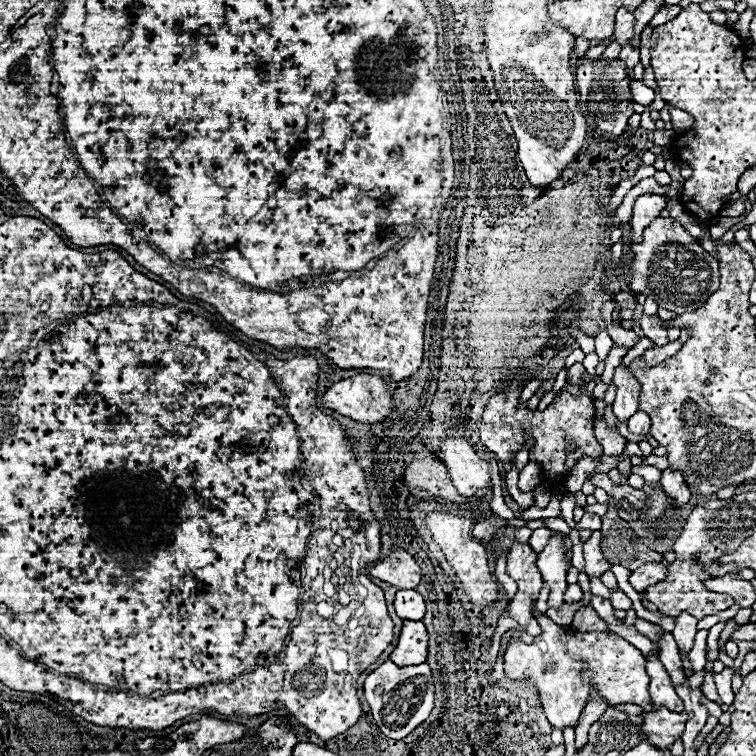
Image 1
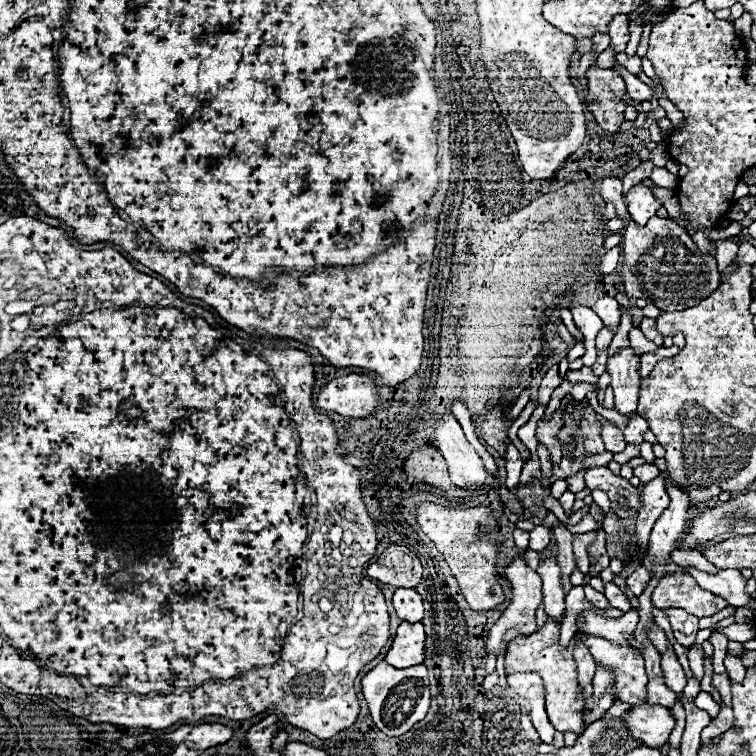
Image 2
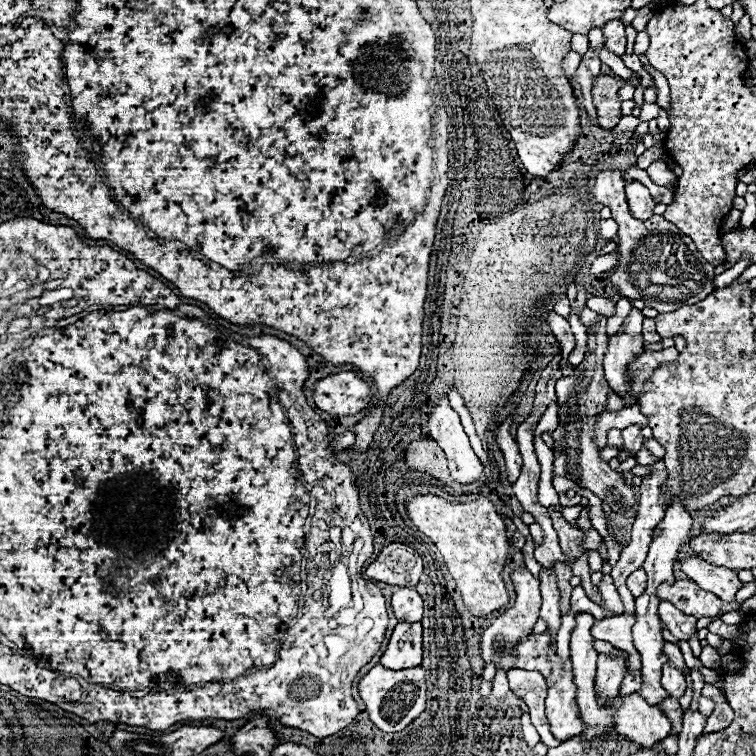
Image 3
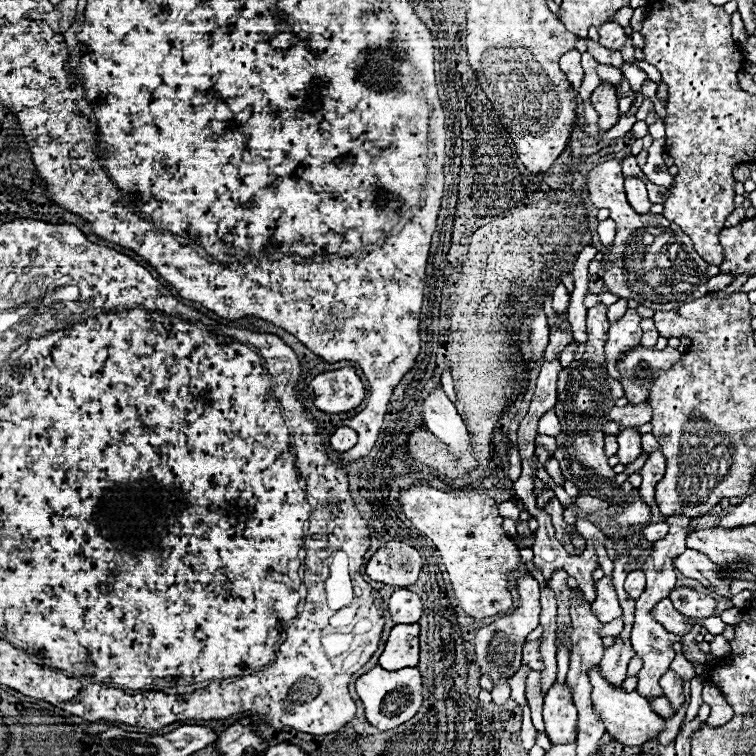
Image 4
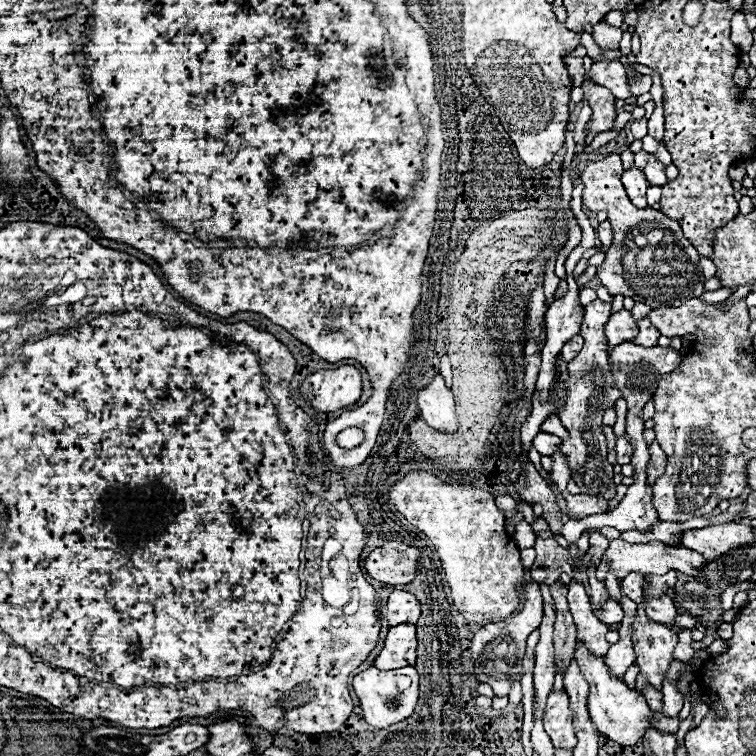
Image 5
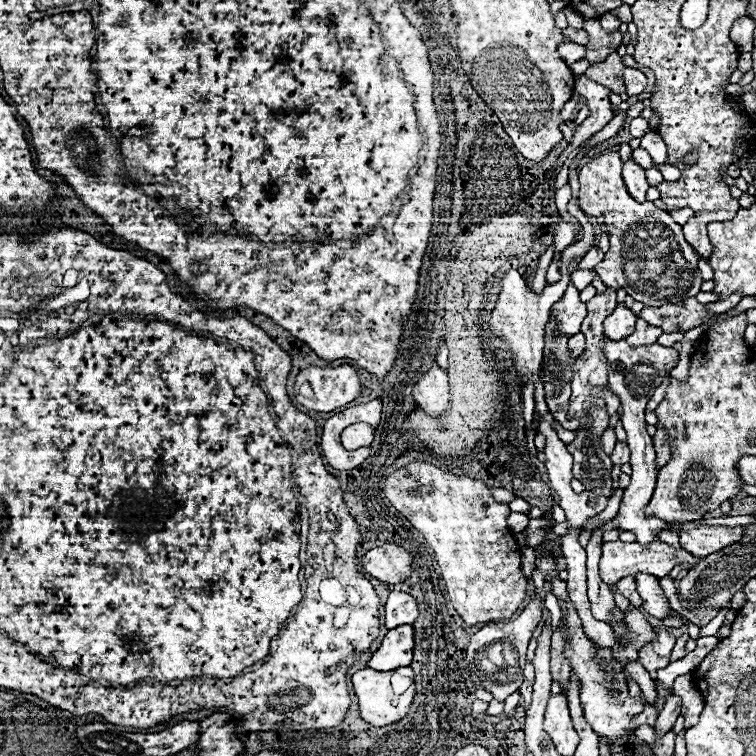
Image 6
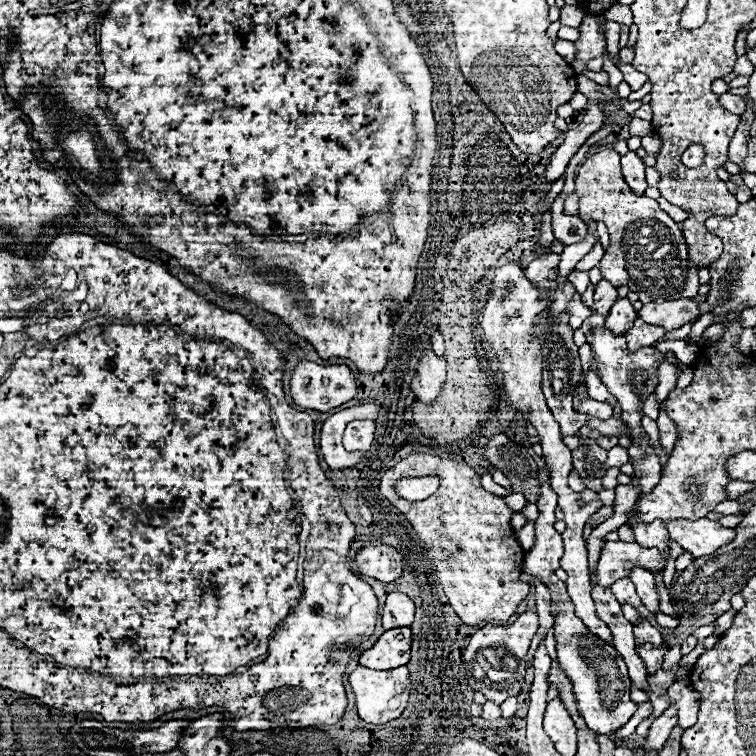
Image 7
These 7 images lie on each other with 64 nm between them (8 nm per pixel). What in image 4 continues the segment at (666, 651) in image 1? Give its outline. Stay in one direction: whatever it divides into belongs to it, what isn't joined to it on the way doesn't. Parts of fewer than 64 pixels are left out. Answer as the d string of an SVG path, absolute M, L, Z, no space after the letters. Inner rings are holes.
M668 670L660 678L660 686L664 688L664 696L670 700L672 708L678 710L682 706L682 702L684 702L684 680L676 672Z

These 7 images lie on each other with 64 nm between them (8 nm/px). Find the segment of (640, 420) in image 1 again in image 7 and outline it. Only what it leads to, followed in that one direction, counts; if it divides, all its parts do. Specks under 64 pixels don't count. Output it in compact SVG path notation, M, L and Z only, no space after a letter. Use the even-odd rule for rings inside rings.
M620 444L618 446L614 446L614 448L610 448L608 450L608 468L620 468L622 464L626 464L630 460L630 456L628 456L628 450L626 448L622 448Z

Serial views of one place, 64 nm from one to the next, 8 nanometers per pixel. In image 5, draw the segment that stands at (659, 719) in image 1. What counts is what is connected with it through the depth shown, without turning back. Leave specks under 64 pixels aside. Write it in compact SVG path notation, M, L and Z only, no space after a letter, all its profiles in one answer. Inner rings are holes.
M580 644L576 648L576 660L578 666L584 674L584 678L590 682L590 694L588 694L588 712L592 722L596 724L596 728L608 736L610 740L622 744L622 746L634 746L644 738L644 732L652 726L652 710L648 708L644 696L636 690L630 690L622 680L614 678L606 664L604 658L596 658L592 654L588 654L588 650Z

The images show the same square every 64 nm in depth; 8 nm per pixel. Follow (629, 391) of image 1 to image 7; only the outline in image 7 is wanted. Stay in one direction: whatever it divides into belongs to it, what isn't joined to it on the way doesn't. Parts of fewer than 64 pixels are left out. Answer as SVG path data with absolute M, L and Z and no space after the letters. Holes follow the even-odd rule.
M618 298L616 304L612 306L608 318L606 318L606 328L616 334L622 336L624 332L628 332L632 328L632 322L636 320L636 310L632 308L632 304L628 302L628 298Z

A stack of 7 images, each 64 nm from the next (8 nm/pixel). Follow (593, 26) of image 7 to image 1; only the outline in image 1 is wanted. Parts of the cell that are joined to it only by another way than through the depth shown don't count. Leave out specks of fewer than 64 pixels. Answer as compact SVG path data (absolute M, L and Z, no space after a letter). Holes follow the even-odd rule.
M620 8L616 12L616 30L614 30L614 40L620 44L626 44L634 36L634 14L628 12L626 8Z

